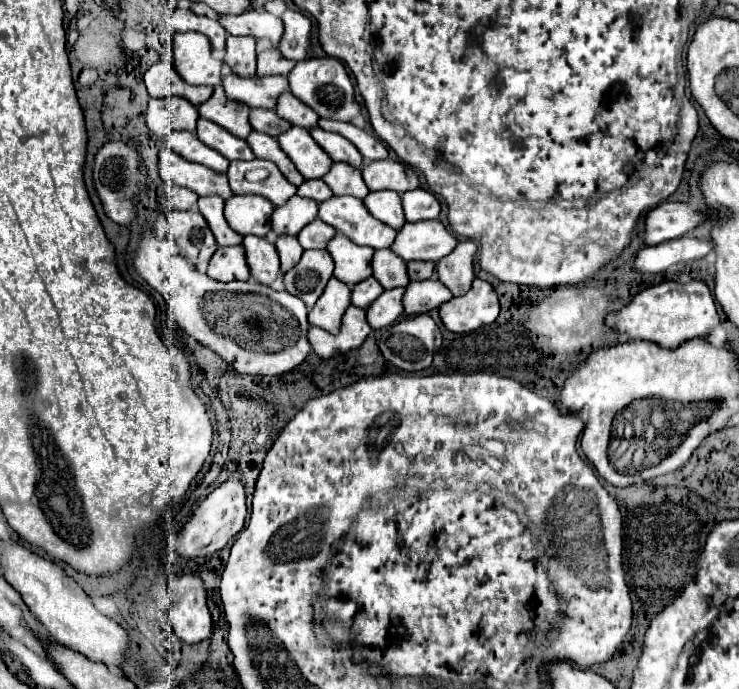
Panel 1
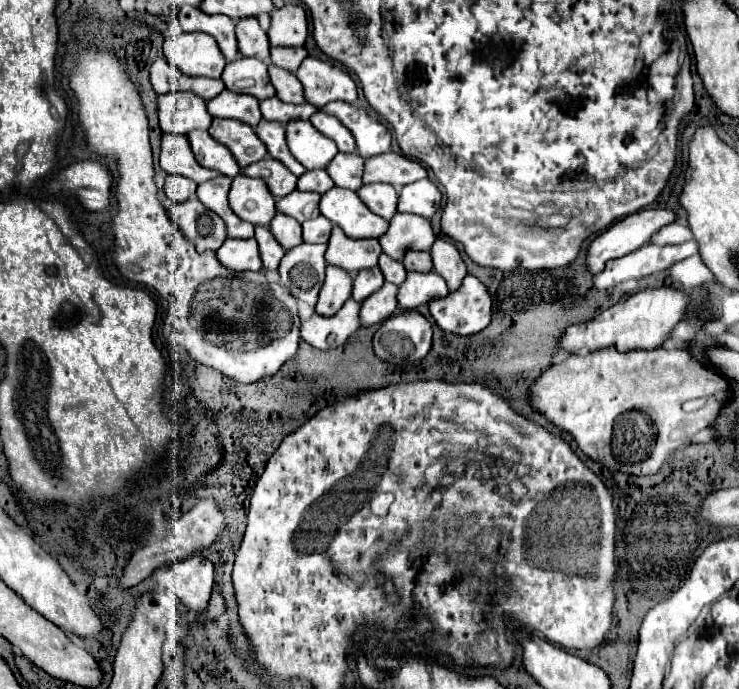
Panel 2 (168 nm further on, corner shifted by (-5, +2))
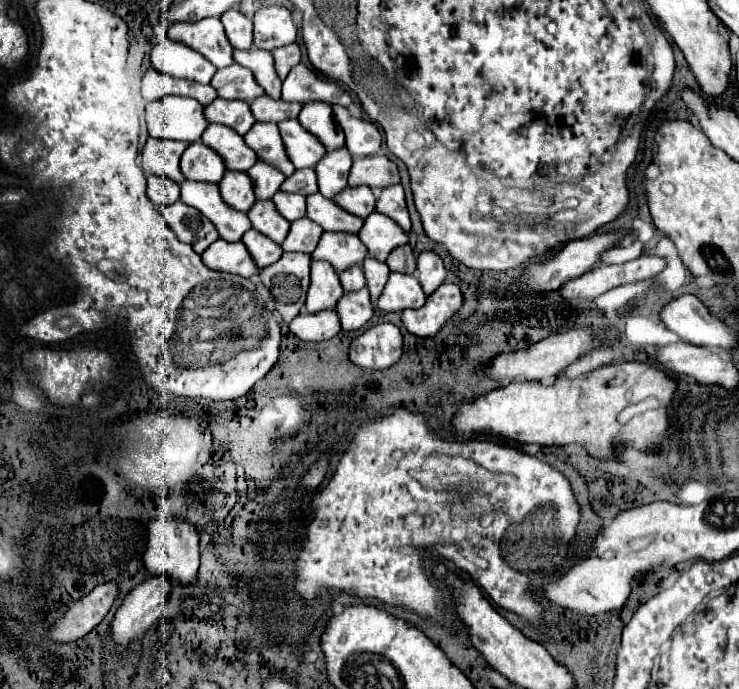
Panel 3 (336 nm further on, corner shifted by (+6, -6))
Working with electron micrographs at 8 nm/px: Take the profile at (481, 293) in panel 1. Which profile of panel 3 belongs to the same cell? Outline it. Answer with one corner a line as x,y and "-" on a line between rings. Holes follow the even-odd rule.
444,282
434,294
426,298
420,310
404,310
402,324
410,334
432,336
436,334
462,306
462,292
456,284

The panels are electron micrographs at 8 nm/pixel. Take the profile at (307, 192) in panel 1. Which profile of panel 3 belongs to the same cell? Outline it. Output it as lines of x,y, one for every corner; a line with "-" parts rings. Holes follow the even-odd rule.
314,168
296,170
290,178
284,180
284,184
280,186
280,190
284,190
284,192
300,192
300,194
304,194
304,196
316,194
316,192
318,192
318,184
316,184

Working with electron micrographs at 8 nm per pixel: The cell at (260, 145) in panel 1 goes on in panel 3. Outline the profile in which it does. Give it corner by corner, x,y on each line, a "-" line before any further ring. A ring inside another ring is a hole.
256,122
248,134
244,136
246,144
258,154
260,160
270,162
272,166
280,168
280,172
284,172
284,176
290,176
296,168
290,162
286,148
282,144
280,132
278,132
278,124
272,122

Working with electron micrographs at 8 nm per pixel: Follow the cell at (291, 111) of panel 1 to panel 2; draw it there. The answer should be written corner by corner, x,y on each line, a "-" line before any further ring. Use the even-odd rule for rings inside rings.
269,64
269,76
271,76
271,82
277,90
279,100
289,102
289,104
305,104
307,102
305,94
303,94
303,86
295,78
295,74

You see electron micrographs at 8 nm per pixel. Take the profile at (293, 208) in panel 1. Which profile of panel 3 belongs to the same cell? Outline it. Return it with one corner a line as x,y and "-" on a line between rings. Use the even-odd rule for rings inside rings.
276,192
276,196
272,198
276,208
280,210
280,214
292,222
298,218
306,216
306,198
302,194
286,194
286,192

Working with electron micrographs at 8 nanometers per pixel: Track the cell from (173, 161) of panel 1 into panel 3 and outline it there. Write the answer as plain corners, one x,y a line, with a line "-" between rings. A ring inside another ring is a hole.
150,136
142,150
142,170
146,174
162,174
176,182
182,182
184,176
180,172
180,156
188,146
190,142
160,140

